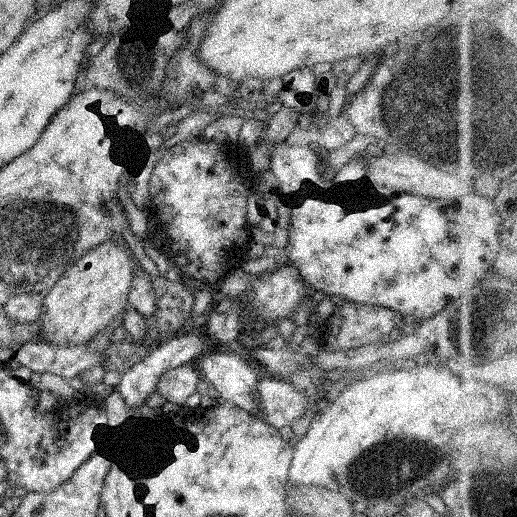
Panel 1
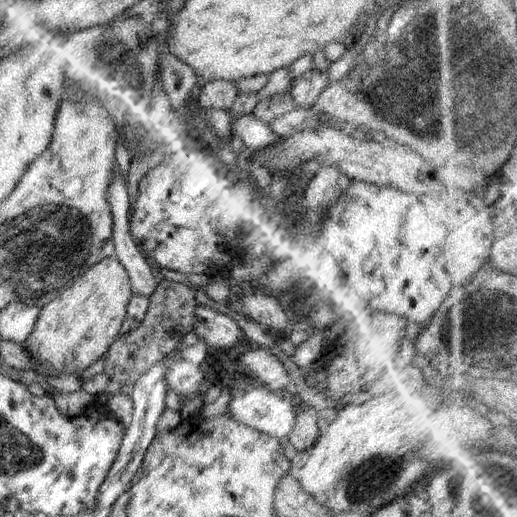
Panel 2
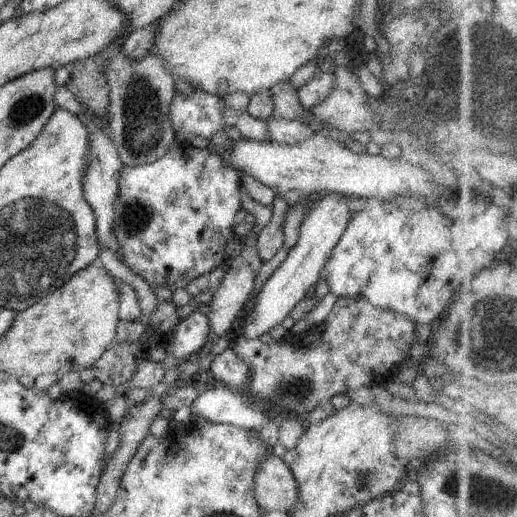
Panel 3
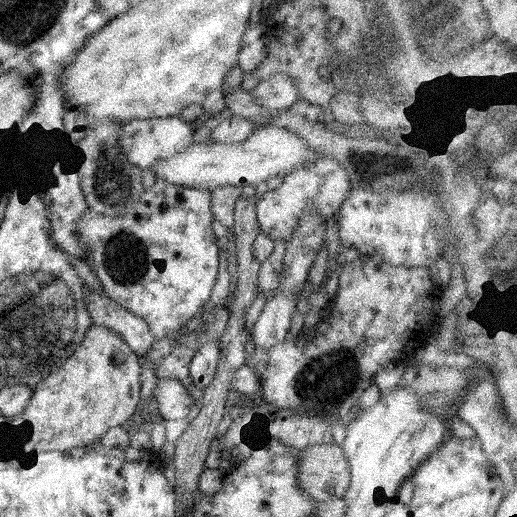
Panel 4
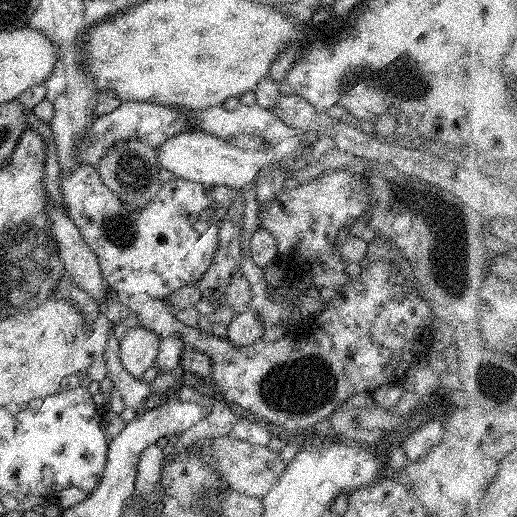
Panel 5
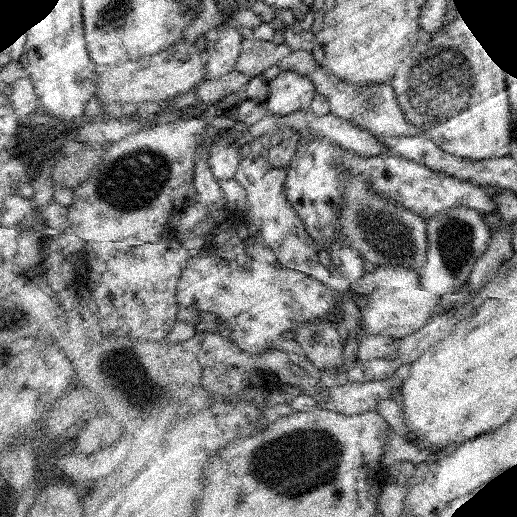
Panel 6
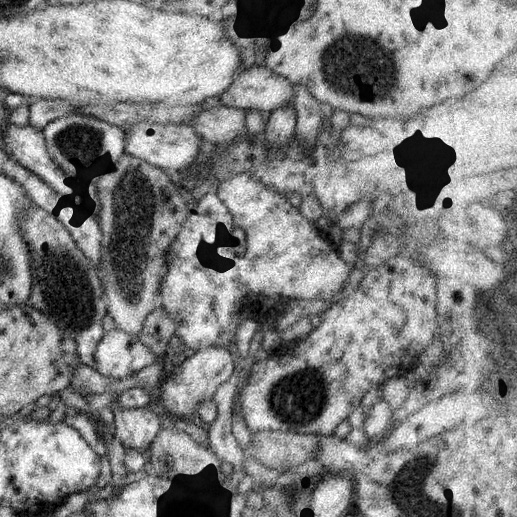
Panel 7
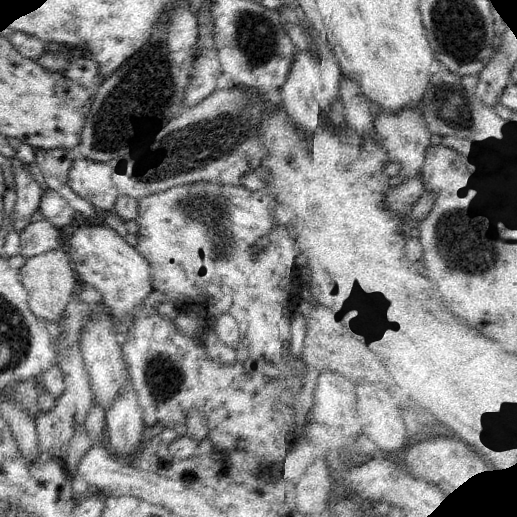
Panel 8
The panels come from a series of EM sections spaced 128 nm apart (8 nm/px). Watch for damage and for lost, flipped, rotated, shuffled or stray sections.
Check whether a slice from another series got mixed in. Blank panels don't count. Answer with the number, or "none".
none

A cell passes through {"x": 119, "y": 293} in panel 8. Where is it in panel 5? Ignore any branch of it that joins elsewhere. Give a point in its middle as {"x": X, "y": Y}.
{"x": 247, "y": 328}

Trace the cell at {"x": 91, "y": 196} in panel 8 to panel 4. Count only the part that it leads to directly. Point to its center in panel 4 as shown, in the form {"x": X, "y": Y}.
{"x": 175, "y": 403}

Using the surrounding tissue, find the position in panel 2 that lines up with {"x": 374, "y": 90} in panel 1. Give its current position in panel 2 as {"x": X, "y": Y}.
{"x": 360, "y": 80}

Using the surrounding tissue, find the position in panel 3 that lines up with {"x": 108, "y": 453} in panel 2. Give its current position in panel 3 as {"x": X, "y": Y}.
{"x": 90, "y": 440}

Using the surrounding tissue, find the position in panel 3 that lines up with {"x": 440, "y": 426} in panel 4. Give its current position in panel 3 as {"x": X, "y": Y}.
{"x": 382, "y": 472}

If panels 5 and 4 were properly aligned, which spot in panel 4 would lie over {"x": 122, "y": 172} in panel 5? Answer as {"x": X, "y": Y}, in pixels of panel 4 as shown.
{"x": 107, "y": 204}

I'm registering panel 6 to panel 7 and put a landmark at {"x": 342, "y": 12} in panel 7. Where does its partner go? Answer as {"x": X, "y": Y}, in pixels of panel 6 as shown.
{"x": 358, "y": 491}

